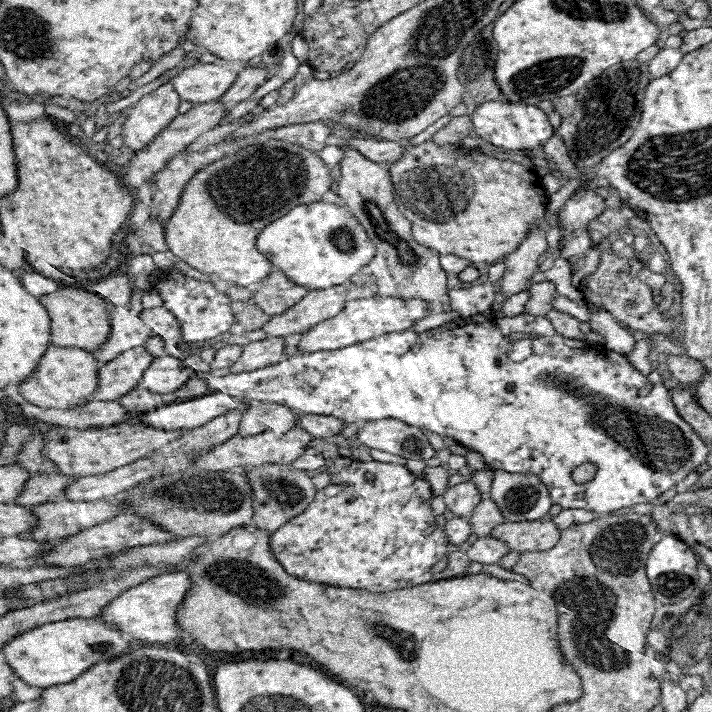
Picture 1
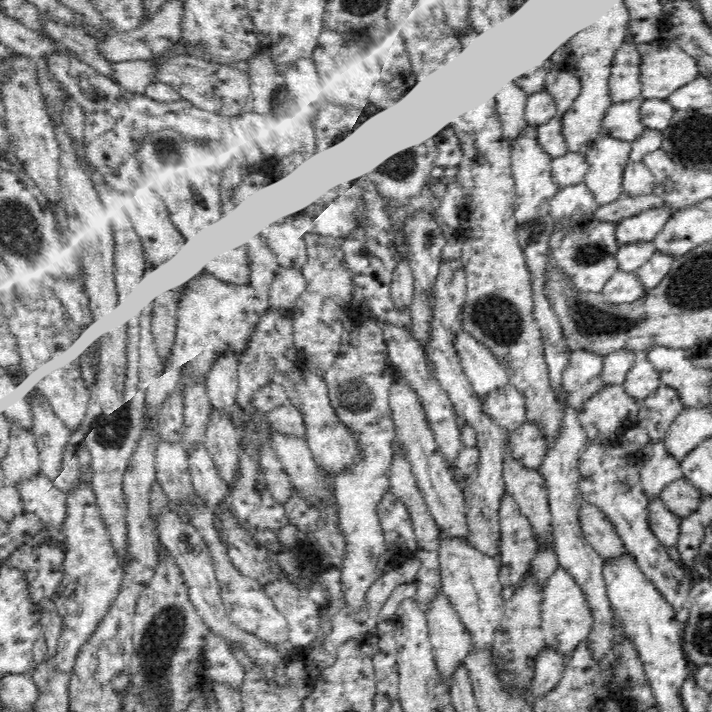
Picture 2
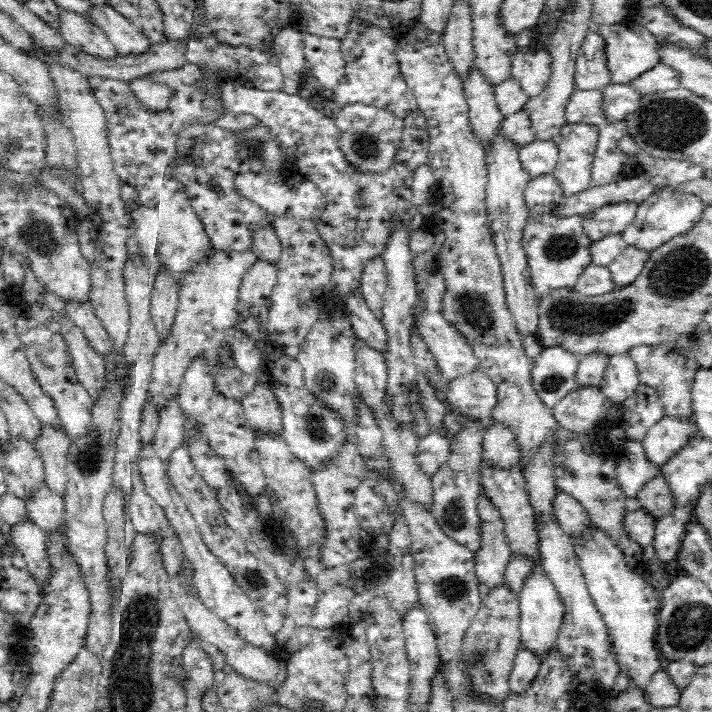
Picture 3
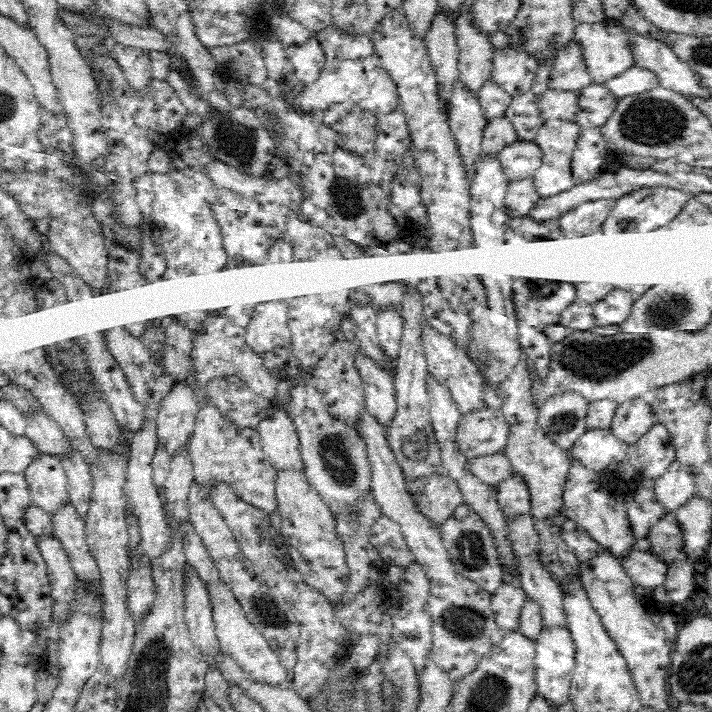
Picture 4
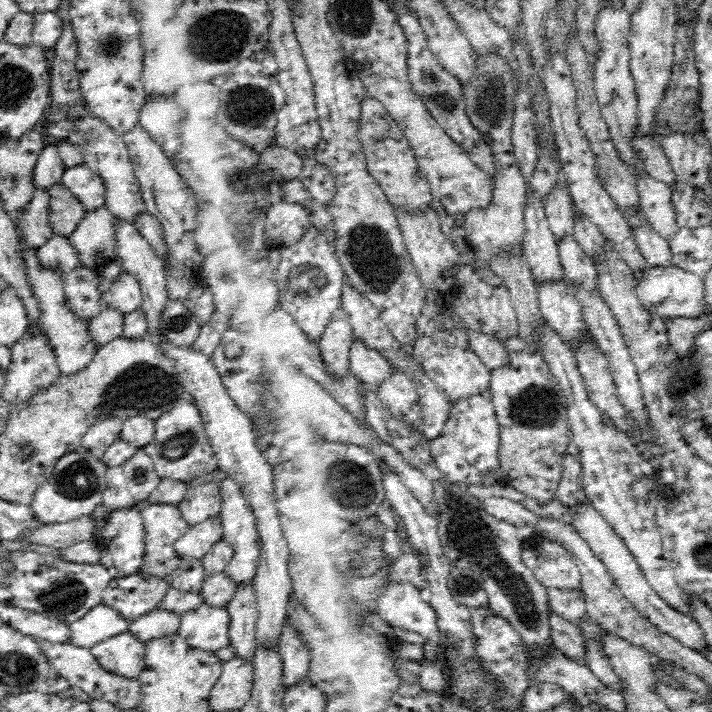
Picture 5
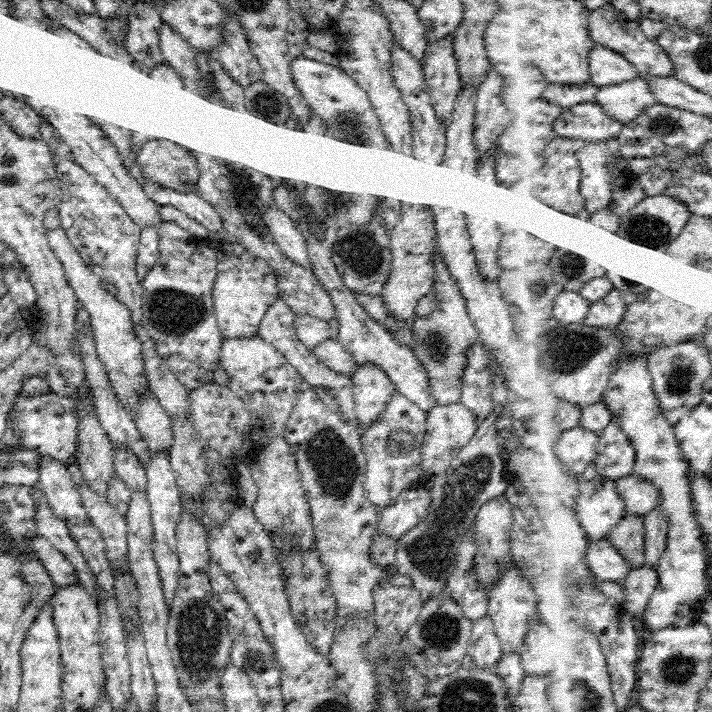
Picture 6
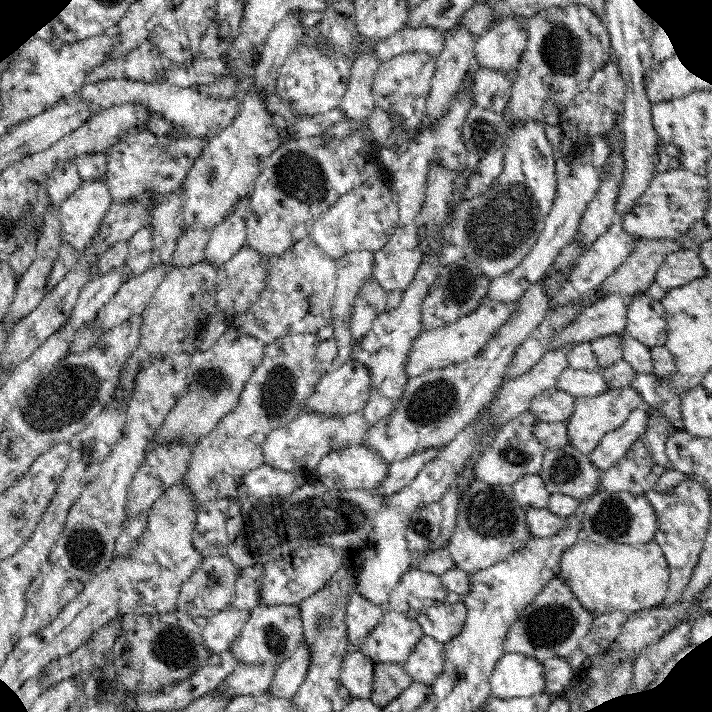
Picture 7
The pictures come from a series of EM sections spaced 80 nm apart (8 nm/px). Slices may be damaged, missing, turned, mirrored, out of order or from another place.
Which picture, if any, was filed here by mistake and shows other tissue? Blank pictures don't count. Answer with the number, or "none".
1

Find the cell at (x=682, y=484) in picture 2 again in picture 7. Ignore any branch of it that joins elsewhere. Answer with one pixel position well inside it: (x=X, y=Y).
(x=390, y=681)

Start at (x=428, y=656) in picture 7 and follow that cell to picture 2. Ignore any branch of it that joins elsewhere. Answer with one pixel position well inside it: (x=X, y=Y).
(x=693, y=425)

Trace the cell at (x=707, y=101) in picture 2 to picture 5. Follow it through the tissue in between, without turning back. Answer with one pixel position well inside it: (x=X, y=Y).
(x=99, y=622)

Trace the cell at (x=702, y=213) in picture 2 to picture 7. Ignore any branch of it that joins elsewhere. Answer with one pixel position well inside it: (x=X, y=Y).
(x=623, y=518)

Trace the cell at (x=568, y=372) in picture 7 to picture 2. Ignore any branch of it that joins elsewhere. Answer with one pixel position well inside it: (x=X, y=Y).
(x=569, y=170)

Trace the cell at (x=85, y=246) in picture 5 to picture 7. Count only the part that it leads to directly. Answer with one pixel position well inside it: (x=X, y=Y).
(x=392, y=642)

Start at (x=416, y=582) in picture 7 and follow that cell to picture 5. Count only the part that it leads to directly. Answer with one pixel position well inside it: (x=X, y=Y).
(x=124, y=296)

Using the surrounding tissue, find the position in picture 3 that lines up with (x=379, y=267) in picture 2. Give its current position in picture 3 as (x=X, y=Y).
(x=352, y=254)

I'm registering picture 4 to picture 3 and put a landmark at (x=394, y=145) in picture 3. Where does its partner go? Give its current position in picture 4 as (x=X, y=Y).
(x=376, y=141)

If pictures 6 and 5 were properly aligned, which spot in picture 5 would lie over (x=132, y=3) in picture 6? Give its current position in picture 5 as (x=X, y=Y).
(x=607, y=669)

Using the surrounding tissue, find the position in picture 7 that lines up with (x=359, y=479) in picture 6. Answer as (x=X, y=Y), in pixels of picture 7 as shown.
(x=275, y=426)

